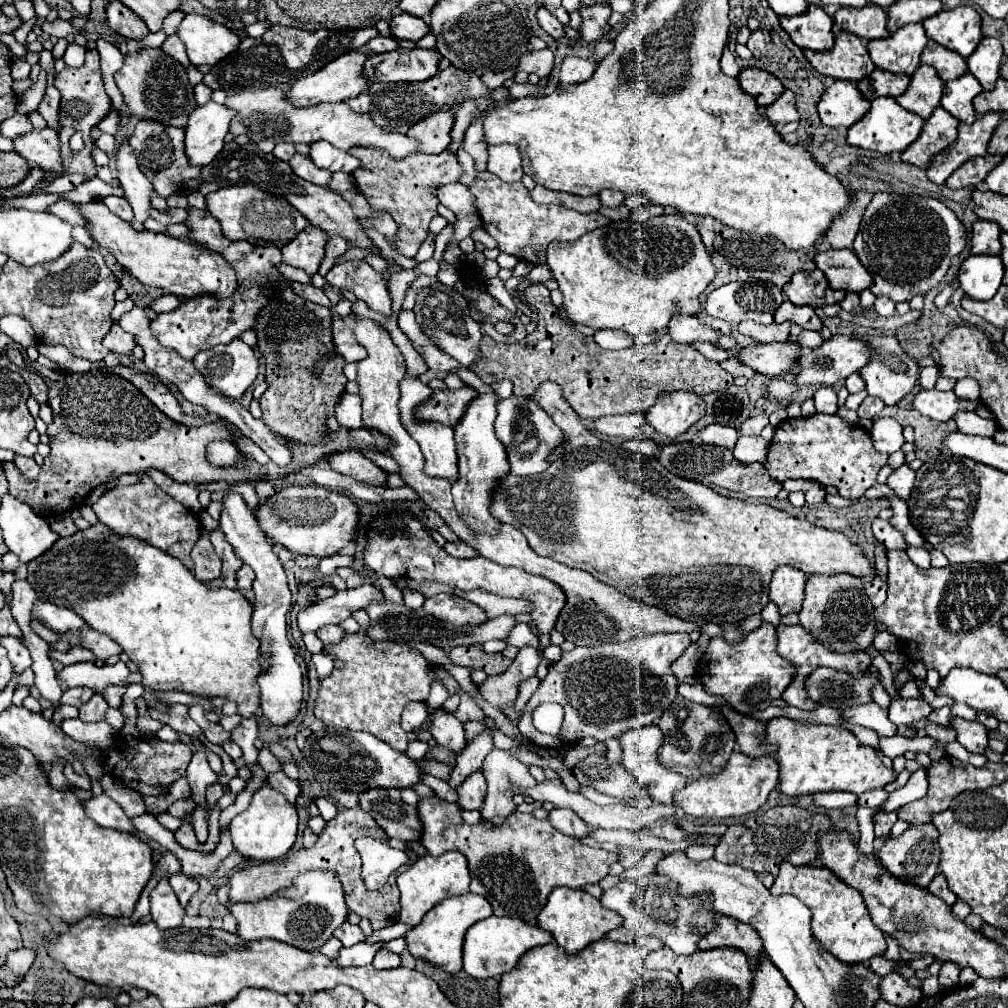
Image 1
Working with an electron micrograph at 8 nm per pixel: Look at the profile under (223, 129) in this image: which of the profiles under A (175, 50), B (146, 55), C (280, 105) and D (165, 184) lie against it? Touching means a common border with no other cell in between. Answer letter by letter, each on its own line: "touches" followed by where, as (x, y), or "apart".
A: apart
B: touches (190, 115)
C: touches (233, 117)
D: touches (186, 154)

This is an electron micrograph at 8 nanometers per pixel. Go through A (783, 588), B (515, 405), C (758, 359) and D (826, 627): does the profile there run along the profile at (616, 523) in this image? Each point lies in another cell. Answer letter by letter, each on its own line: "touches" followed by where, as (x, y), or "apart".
A: touches (778, 567)
B: touches (552, 450)
C: apart
D: touches (838, 572)

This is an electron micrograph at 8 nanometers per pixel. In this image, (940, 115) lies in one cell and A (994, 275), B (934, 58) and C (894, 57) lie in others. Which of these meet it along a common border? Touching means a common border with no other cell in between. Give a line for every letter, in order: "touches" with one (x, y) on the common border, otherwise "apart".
A: apart
B: apart
C: apart

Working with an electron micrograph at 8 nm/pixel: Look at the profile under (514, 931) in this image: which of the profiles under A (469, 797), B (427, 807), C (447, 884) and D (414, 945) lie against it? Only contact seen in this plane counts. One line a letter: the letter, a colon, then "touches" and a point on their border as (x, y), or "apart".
A: apart
B: touches (510, 917)
C: apart
D: touches (464, 938)

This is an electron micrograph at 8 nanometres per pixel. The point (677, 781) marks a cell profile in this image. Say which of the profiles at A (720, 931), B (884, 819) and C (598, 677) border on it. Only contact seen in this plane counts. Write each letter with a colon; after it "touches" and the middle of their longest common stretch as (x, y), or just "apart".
A: apart
B: apart
C: touches (636, 728)

